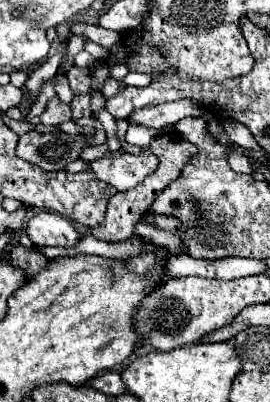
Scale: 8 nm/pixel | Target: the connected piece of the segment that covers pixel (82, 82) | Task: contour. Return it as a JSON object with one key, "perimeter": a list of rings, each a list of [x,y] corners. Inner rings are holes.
{"perimeter":[[[72,67],[68,73],[68,83],[74,95],[84,95],[90,93],[90,69],[80,69],[80,67]]]}

